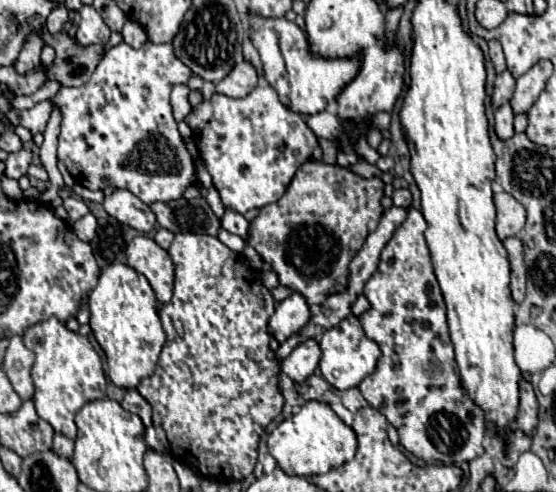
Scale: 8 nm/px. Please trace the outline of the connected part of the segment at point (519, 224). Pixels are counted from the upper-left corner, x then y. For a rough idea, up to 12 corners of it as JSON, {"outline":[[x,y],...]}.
{"outline":[[506,192],[494,194],[500,240],[524,228],[524,208]]}

